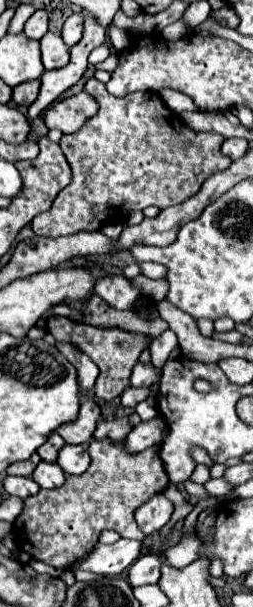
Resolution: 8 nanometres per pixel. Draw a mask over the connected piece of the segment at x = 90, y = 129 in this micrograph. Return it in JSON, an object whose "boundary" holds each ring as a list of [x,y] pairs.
{"boundary":[[[94,77],[86,81],[84,91],[98,101],[100,109],[76,133],[60,139],[60,149],[72,167],[72,181],[60,191],[50,211],[32,219],[36,235],[74,235],[108,223],[122,223],[128,209],[142,211],[150,205],[166,209],[184,203],[200,189],[206,177],[230,167],[232,159],[220,153],[224,137],[194,133],[154,91],[114,97]]]}

